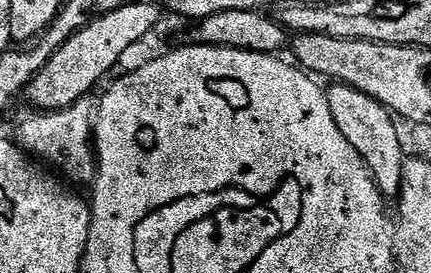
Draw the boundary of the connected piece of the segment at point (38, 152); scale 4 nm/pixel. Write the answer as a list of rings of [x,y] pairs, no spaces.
[[[80,103],[71,105],[67,109],[31,111],[31,114],[20,123],[19,137],[17,136],[18,144],[28,154],[54,167],[68,182],[76,181],[76,183],[71,182],[76,186],[90,186],[94,182],[97,168],[95,147],[89,140],[93,133],[93,117],[89,109],[87,113],[85,106],[86,104]]]

